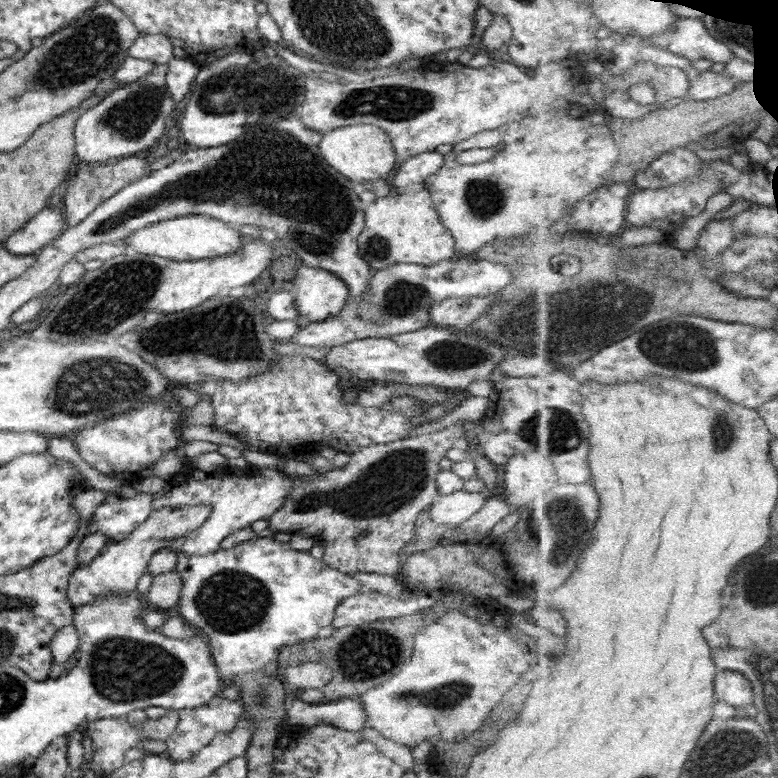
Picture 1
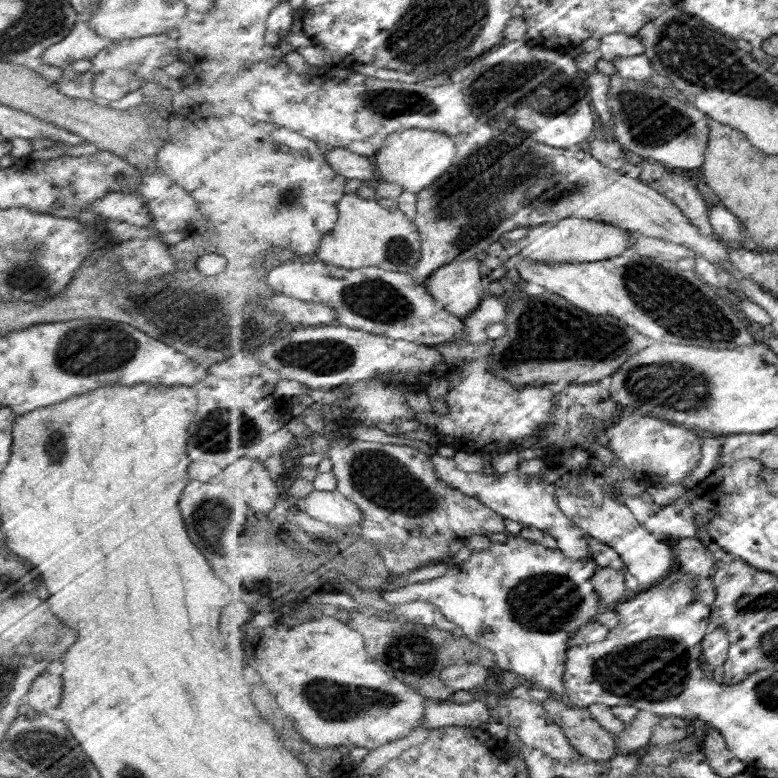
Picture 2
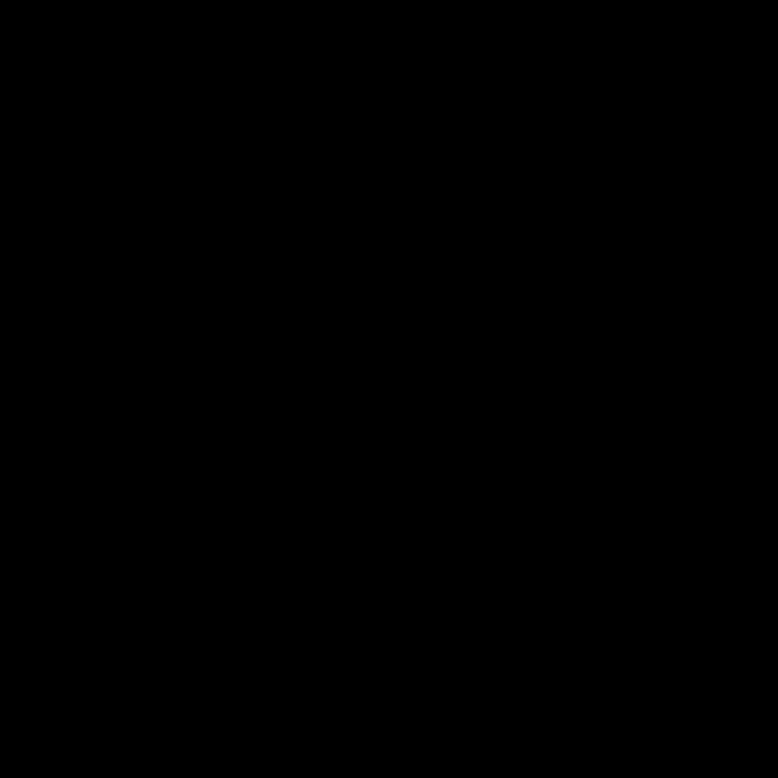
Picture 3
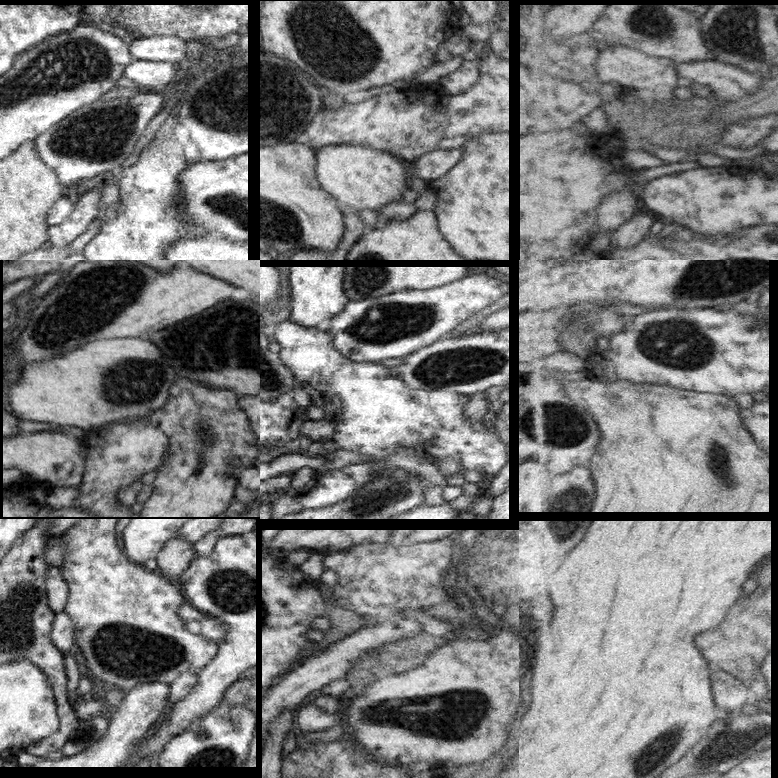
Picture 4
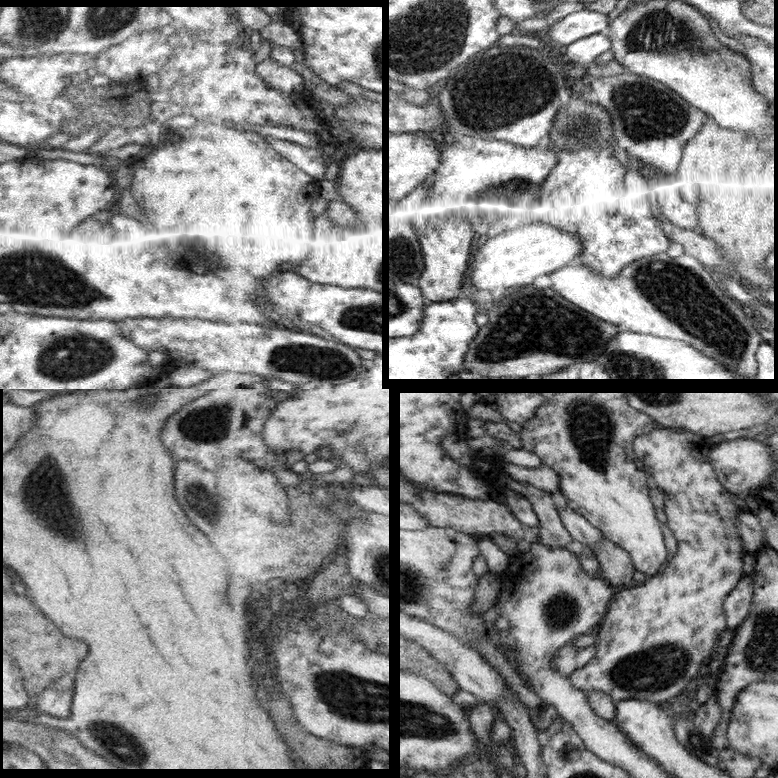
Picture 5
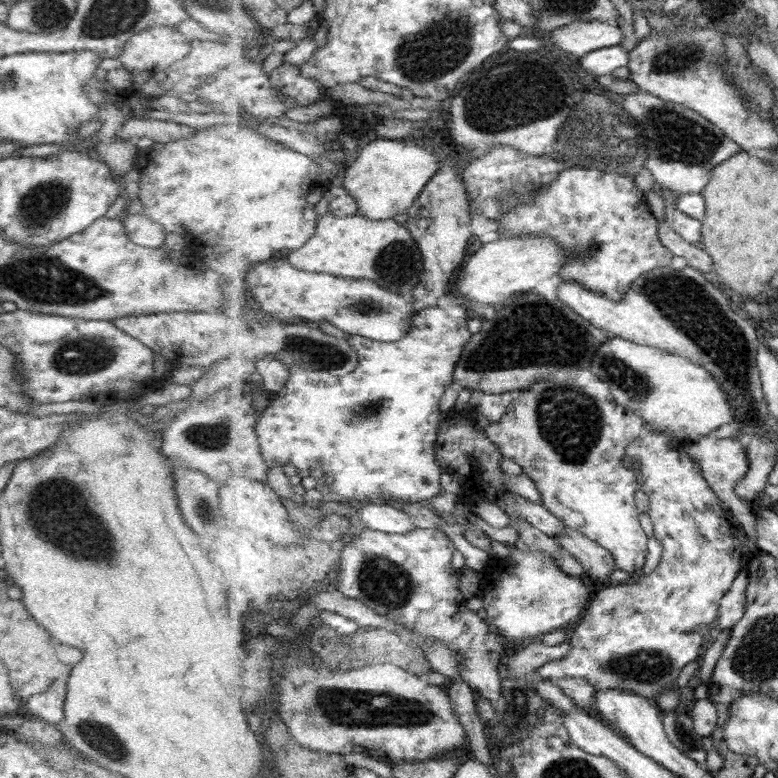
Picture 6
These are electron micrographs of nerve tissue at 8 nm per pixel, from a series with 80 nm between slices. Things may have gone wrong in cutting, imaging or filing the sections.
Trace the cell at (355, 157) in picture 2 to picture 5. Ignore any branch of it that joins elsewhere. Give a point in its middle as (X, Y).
(307, 158)

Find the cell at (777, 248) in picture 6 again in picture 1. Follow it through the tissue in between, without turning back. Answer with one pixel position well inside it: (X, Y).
(1, 191)

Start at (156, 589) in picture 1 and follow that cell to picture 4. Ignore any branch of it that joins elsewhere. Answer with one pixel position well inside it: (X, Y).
(172, 559)

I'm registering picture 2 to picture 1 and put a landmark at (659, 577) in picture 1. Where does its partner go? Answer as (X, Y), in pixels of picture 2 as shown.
(118, 577)

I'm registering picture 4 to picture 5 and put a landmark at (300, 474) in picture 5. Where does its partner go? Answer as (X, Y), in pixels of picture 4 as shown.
(475, 497)

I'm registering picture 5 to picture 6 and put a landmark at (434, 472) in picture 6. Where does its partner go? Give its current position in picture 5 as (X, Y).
(457, 468)

